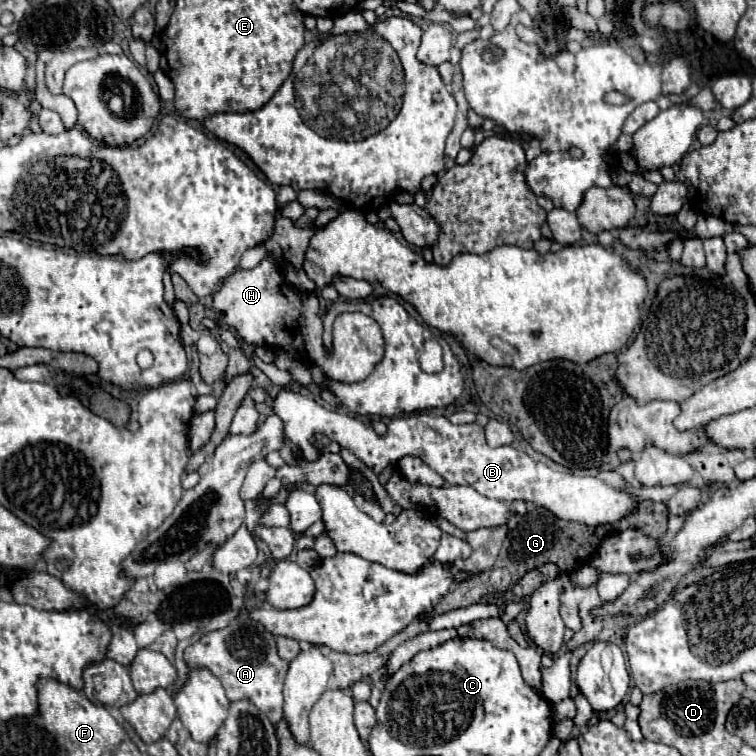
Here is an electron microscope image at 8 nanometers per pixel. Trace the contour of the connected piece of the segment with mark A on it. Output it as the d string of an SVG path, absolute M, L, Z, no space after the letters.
M237 618L223 630L207 632L185 650L185 662L189 668L209 668L221 680L229 700L251 700L267 714L267 718L271 718L273 724L283 718L283 680L289 662L277 656L275 636L259 622Z

